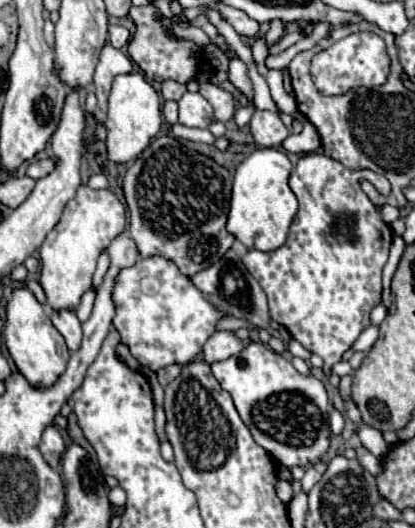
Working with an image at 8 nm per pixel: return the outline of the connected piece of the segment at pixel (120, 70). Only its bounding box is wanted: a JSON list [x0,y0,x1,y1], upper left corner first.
[94,44,132,122]

